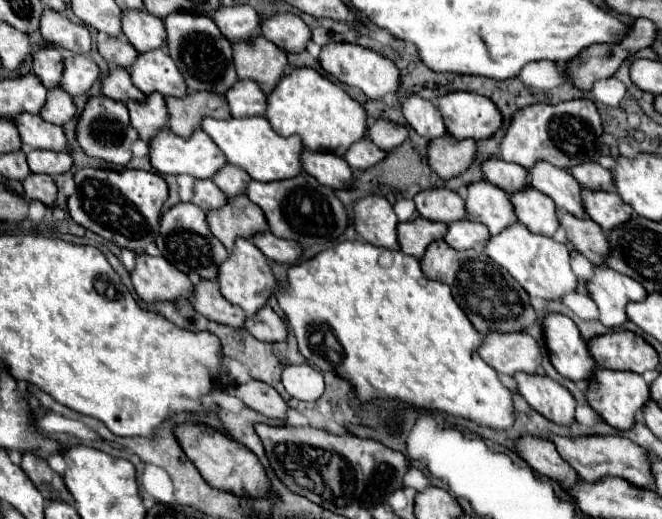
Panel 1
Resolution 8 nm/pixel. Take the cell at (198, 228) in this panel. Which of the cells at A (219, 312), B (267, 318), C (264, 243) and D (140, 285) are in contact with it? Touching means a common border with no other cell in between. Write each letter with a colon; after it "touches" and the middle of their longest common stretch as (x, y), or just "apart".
A: touches (208, 279)
B: apart
C: apart
D: touches (173, 265)

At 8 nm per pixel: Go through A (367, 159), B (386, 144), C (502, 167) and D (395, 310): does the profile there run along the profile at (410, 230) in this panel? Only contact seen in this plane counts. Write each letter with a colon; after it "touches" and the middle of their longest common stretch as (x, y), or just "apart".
A: apart
B: apart
C: apart
D: touches (404, 253)

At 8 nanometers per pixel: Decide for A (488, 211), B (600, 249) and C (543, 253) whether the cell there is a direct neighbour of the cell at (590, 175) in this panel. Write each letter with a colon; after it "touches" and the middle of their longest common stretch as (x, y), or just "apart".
A: apart
B: apart
C: apart

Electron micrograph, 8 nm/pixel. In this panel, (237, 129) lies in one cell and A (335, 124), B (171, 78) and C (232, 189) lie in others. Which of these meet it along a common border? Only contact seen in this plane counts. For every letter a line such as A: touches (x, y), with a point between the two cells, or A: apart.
A: touches (280, 134)
B: apart
C: touches (242, 168)

